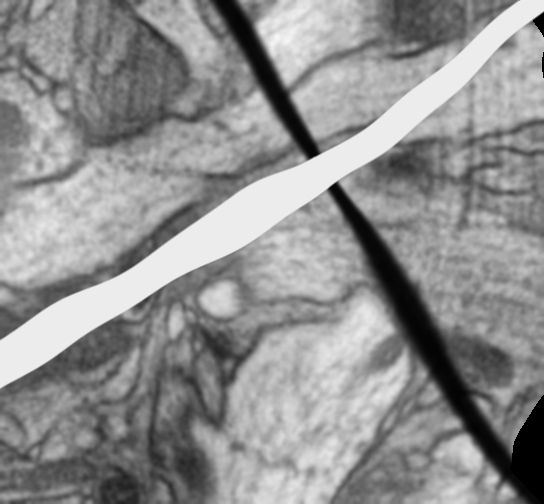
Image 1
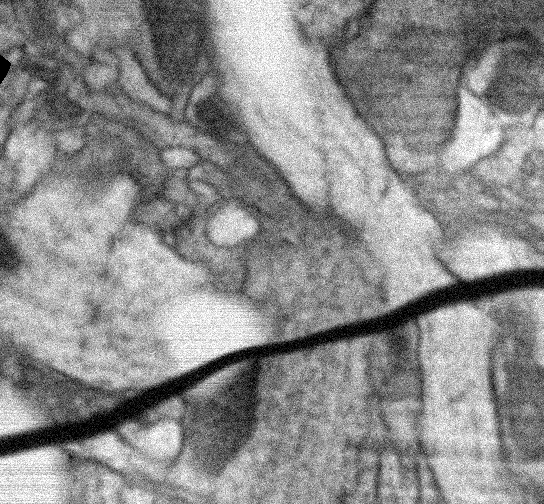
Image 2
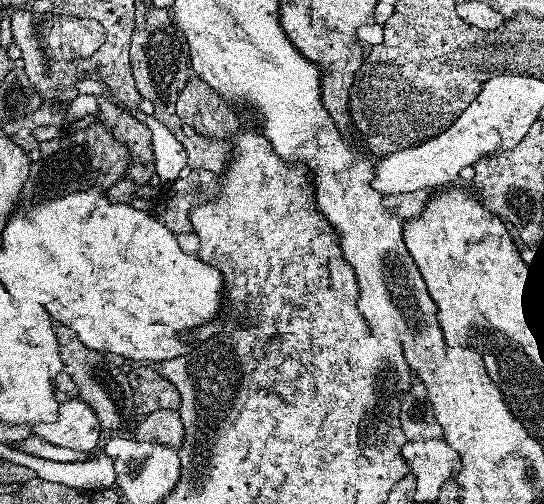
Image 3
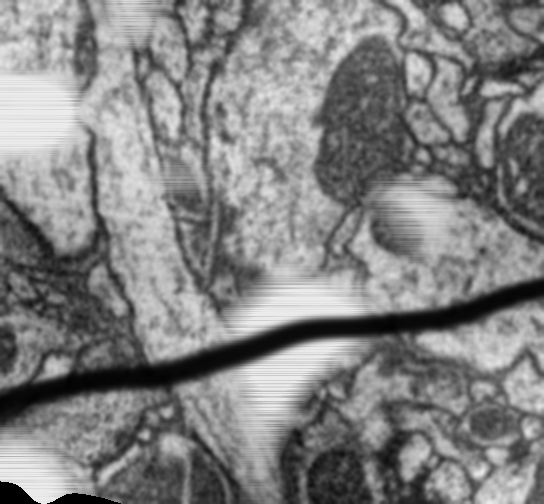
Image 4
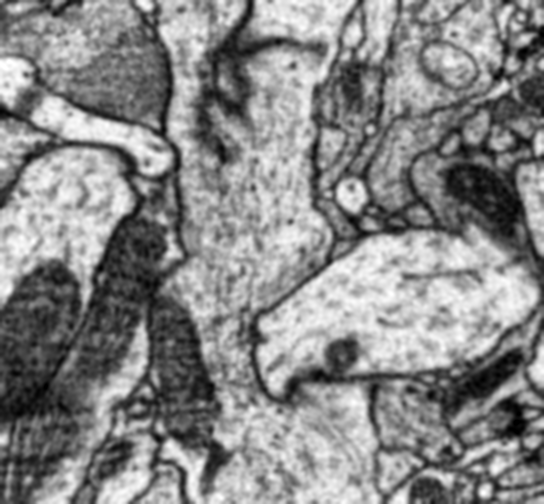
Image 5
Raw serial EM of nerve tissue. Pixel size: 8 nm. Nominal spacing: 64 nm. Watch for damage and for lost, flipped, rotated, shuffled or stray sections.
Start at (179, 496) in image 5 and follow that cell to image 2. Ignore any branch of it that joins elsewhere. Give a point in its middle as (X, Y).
(397, 490)

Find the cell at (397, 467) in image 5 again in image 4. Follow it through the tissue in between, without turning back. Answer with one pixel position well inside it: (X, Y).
(424, 126)

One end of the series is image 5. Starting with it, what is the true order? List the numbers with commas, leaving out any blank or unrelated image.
5, 3, 1, 2, 4

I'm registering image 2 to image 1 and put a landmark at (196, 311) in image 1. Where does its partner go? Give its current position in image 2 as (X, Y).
(212, 207)

